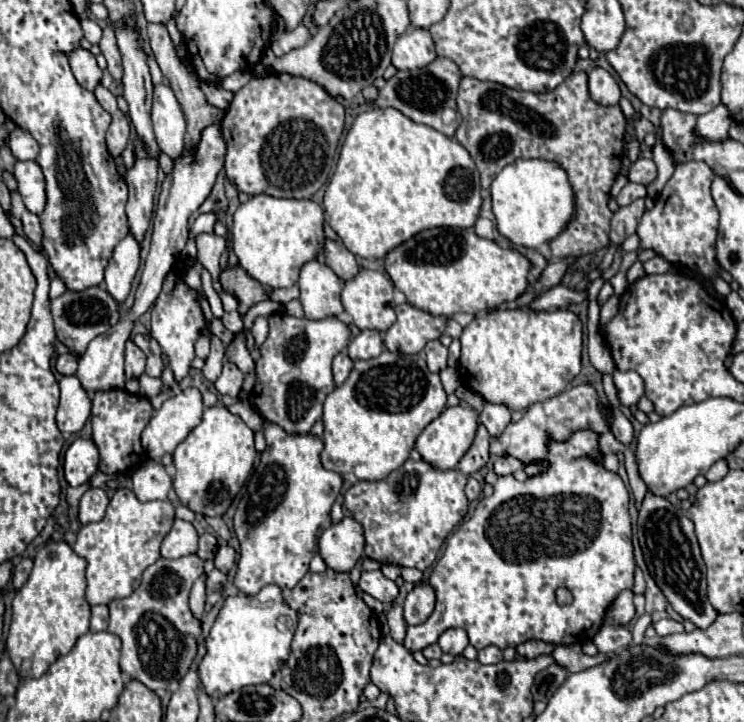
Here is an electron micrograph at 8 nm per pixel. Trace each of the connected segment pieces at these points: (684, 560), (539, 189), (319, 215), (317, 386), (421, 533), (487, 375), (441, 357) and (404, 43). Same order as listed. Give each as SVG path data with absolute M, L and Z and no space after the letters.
M648 490L638 510L636 532L648 572L670 602L670 606L684 620L690 620L696 628L706 630L716 620L718 612L710 606L706 596L706 564L700 556L692 520L684 514L682 508L670 504L664 496L656 496Z
M516 160L508 164L492 182L492 212L498 232L512 244L540 250L552 242L576 214L574 190L562 164L552 160Z
M252 196L234 212L232 240L240 266L252 278L268 288L290 288L298 282L300 268L324 246L324 208L314 200Z
M276 312L268 318L270 334L266 342L262 344L262 356L256 362L256 386L252 394L252 404L260 412L260 416L272 424L278 424L288 434L308 434L314 422L322 416L322 402L326 400L326 394L334 390L332 380L332 358L342 352L350 342L350 328L336 320L334 316L324 320L308 320L308 318L294 318L284 312Z
M406 460L380 482L358 482L344 494L344 506L364 528L364 554L380 564L426 570L438 556L440 546L468 510L464 496L466 476L458 470L436 470L420 460Z
M516 308L502 312L488 312L476 316L460 336L462 356L458 362L460 376L466 376L466 386L478 392L486 402L506 402L510 410L524 410L536 402L544 402L554 394L560 394L574 376L580 372L580 352L582 352L582 324L578 316L570 310L532 310Z
M432 340L426 344L424 348L426 352L426 362L430 372L440 372L442 368L446 368L446 358L448 358L448 348L440 344L440 340Z
M412 28L412 32L404 32L392 50L392 64L398 70L412 70L418 66L428 66L436 58L434 42L428 30Z

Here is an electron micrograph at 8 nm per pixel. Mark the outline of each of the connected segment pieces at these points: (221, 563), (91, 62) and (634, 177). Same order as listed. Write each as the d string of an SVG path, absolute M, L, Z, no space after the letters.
M220 546L216 552L216 558L214 558L214 564L218 570L228 572L234 566L234 550L230 546Z
M76 48L68 54L70 60L70 68L74 78L78 80L78 84L86 90L94 90L96 84L100 84L102 78L102 70L96 64L96 58L90 54L90 50L84 48Z
M638 158L628 172L628 180L630 182L640 182L640 184L650 184L656 178L656 164L654 160L648 158Z

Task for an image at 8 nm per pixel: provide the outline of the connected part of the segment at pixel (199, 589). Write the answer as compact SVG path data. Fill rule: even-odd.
M202 574L196 582L194 582L194 588L190 592L190 608L194 612L196 618L202 618L204 614L204 604L206 604L206 574Z

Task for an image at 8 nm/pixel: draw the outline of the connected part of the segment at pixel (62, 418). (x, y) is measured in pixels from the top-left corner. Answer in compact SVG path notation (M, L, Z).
M64 376L60 380L60 404L56 412L58 430L64 434L80 432L90 416L92 400L86 390L82 390L76 376Z

